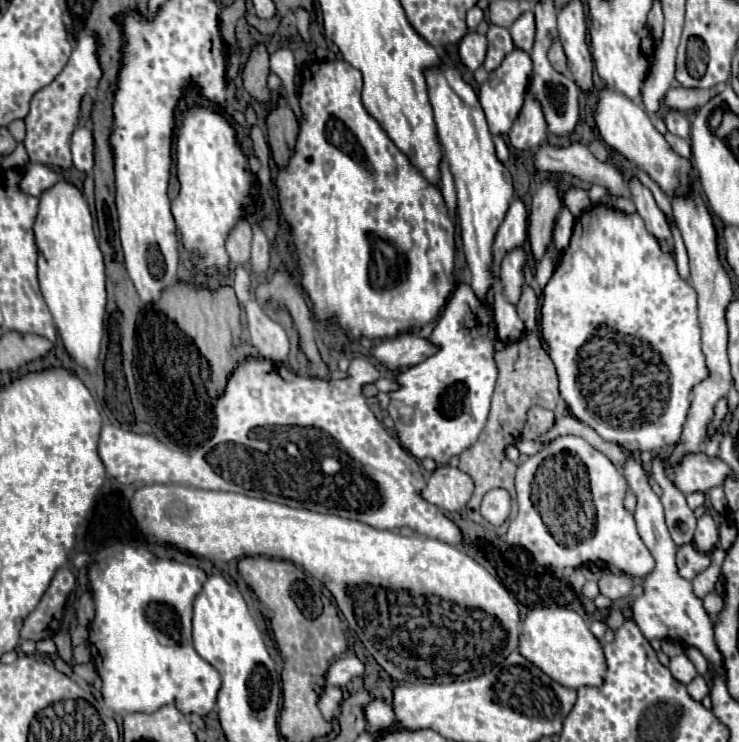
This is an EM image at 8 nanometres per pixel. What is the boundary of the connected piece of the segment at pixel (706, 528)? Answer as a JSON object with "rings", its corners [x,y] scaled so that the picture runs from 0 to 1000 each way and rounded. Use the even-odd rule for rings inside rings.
{"rings":[[[950,694],[945,699],[945,710],[942,710],[942,721],[939,721],[939,732],[945,737],[945,743],[958,745],[966,740],[972,729],[972,708],[966,702],[963,694]]]}

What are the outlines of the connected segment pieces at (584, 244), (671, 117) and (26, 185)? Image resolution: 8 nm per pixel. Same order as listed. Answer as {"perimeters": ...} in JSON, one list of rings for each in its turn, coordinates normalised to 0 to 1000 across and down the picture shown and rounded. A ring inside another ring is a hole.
{"perimeters":[[[[801,276],[785,292],[779,292],[771,327],[766,336],[760,336],[758,354],[752,357],[744,379],[736,387],[731,422],[733,422],[733,430],[731,430],[733,457],[742,465],[742,478],[752,492],[752,503],[758,511],[758,532],[766,540],[771,559],[777,559],[782,567],[798,573],[815,592],[839,600],[847,611],[866,611],[866,608],[885,611],[901,600],[912,600],[917,594],[917,586],[923,584],[923,570],[928,565],[928,554],[934,549],[934,527],[936,527],[939,516],[947,516],[950,511],[955,511],[955,489],[953,489],[953,478],[947,470],[945,408],[942,408],[939,389],[926,376],[920,376],[920,371],[915,365],[912,346],[901,344],[890,333],[890,325],[874,311],[869,292],[863,287],[847,290],[831,279]]],[[[909,147],[899,158],[899,163],[901,163],[901,171],[904,171],[907,179],[912,179],[912,182],[917,182],[923,187],[934,187],[934,166],[931,166],[931,160],[920,150]]],[[[38,220],[30,230],[30,241],[24,247],[24,255],[35,263],[51,265],[57,257],[70,252],[76,244],[81,244],[81,236],[73,233],[68,225],[51,222],[51,220]]]]}

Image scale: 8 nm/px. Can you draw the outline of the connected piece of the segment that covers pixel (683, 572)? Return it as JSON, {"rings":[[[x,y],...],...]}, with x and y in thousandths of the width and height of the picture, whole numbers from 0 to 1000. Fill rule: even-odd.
{"rings":[[[923,735],[915,745],[915,764],[917,775],[936,783],[947,770],[953,770],[961,761],[961,751],[945,745],[936,735]]]}

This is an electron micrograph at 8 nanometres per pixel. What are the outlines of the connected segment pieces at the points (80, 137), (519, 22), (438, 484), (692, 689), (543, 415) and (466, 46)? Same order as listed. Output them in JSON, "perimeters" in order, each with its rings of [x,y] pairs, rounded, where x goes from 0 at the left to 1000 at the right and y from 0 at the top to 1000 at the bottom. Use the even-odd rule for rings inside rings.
{"perimeters":[[[[106,171],[97,179],[97,220],[106,230],[111,233],[122,233],[124,222],[127,222],[127,187],[124,187],[124,174],[116,171]]],[[[712,15],[709,20],[704,20],[696,28],[696,34],[690,36],[696,63],[706,66],[712,71],[717,71],[717,63],[723,61],[723,44],[725,44],[725,36],[723,36],[723,18],[720,15]]],[[[598,627],[582,640],[571,670],[593,681],[598,689],[622,689],[633,678],[639,662],[641,648],[633,637],[622,635],[620,629]]],[[[945,910],[936,920],[931,920],[928,926],[931,926],[934,939],[942,942],[942,945],[950,945],[950,942],[958,937],[958,920],[955,920],[955,915],[947,912],[947,910]]],[[[720,549],[714,554],[714,570],[706,581],[706,592],[728,592],[742,578],[747,578],[750,567],[752,567],[750,554],[742,554],[742,551],[733,551],[733,549]]],[[[641,42],[631,44],[628,53],[625,53],[622,61],[620,61],[622,82],[625,82],[636,96],[644,96],[644,93],[655,85],[658,63],[660,63],[658,47],[650,47],[650,44],[641,44]]]]}

